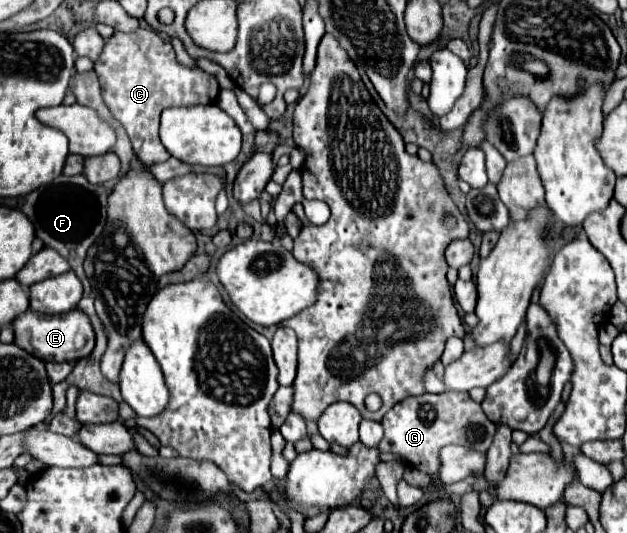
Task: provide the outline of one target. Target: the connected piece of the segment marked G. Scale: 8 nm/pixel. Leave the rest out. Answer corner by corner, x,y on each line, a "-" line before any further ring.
444,391
438,395
422,393
416,397
406,397
384,415
382,427
384,427
384,439
380,441
378,449
390,449
408,467
428,475
438,475
440,469
438,453
442,447
456,443
486,453
496,435
496,423
492,423
484,415
482,407
474,403
468,393
452,393
452,391

